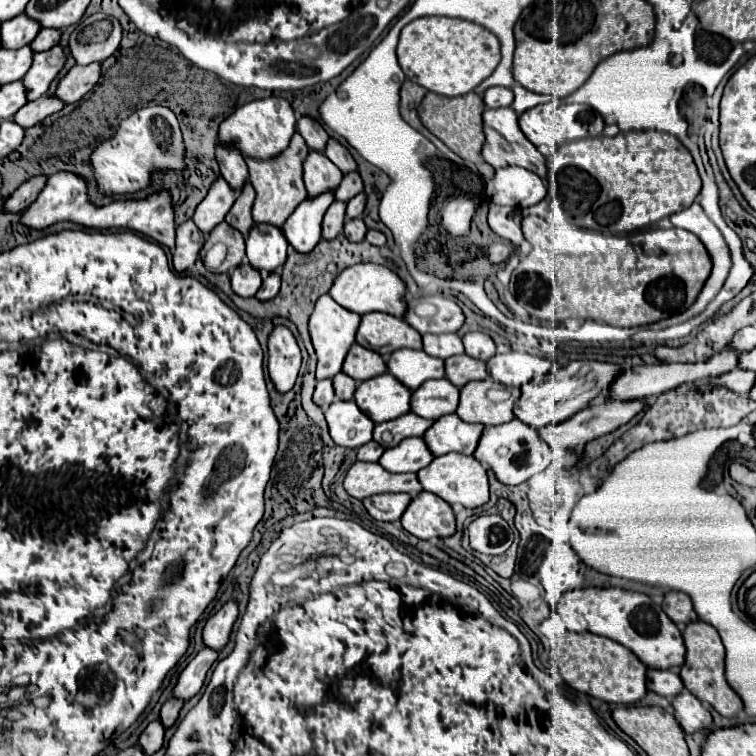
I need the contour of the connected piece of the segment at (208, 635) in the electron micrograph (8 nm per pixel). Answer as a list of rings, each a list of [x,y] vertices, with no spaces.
[[[230,598],[204,626],[204,632],[202,632],[202,638],[204,638],[204,644],[208,648],[214,648],[214,650],[222,650],[228,642],[228,636],[232,632],[232,626],[238,618],[238,602],[236,598]]]

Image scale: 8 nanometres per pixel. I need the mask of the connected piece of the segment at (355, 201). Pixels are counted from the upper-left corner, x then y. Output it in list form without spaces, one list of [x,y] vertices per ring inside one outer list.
[[[360,192],[358,196],[354,196],[354,198],[348,202],[346,216],[348,216],[348,218],[358,218],[358,216],[362,216],[364,206],[366,206],[366,192]]]

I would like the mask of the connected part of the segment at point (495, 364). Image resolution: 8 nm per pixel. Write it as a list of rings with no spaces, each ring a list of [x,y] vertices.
[[[522,352],[496,354],[492,360],[488,360],[488,366],[490,366],[490,378],[510,388],[520,388],[522,384],[530,382],[534,376],[554,370],[552,360]]]

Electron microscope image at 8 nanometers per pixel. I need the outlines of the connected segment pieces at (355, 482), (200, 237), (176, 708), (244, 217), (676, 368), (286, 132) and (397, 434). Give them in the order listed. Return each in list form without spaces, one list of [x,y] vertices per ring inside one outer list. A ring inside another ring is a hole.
[[[354,462],[346,474],[344,488],[358,500],[382,492],[408,492],[412,496],[422,492],[416,474],[392,474],[378,462]]]
[[[186,220],[176,228],[176,250],[172,256],[172,264],[176,272],[184,272],[194,266],[198,252],[204,246],[204,234],[202,230],[192,222]]]
[[[172,696],[172,698],[168,698],[168,700],[164,702],[162,712],[160,712],[160,720],[162,720],[162,724],[164,724],[166,728],[170,728],[170,726],[176,722],[182,706],[184,706],[182,698],[176,698],[176,696]]]
[[[248,180],[248,182],[242,186],[242,192],[238,194],[234,206],[230,208],[230,212],[228,212],[228,216],[226,216],[228,224],[232,224],[234,228],[238,228],[244,236],[246,236],[246,232],[254,226],[254,220],[252,220],[254,196],[256,196],[256,192],[254,192],[254,188],[250,186],[250,180]]]
[[[722,350],[714,356],[710,356],[708,360],[700,362],[700,364],[656,364],[656,366],[634,366],[634,368],[626,368],[626,372],[622,372],[622,376],[618,376],[618,380],[614,380],[614,384],[610,386],[608,396],[610,398],[620,398],[620,400],[632,400],[632,398],[648,398],[648,396],[660,396],[672,388],[678,388],[682,384],[692,384],[692,382],[702,382],[714,376],[720,376],[724,372],[734,370],[734,364],[738,364],[738,354],[730,352],[730,350]]]
[[[270,96],[270,98],[248,102],[244,106],[240,106],[234,114],[230,114],[220,124],[218,140],[220,142],[234,140],[236,148],[240,148],[240,152],[244,156],[270,158],[270,156],[280,154],[288,146],[294,132],[296,132],[296,114],[294,114],[294,108],[290,106],[290,102],[284,98],[278,98],[278,96]]]
[[[408,412],[408,414],[394,418],[394,420],[376,424],[374,440],[378,444],[382,444],[384,448],[392,448],[392,446],[400,444],[404,438],[422,436],[432,424],[434,424],[434,420],[426,420],[422,416],[416,416],[414,412]]]

